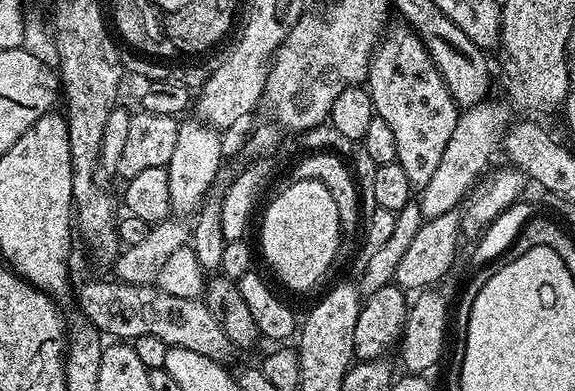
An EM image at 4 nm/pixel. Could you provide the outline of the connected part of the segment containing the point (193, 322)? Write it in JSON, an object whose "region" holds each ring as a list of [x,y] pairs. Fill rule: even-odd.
{"region":[[[110,280],[111,282],[87,282],[79,290],[79,306],[83,309],[82,317],[86,321],[90,322],[96,330],[99,331],[100,335],[107,336],[112,334],[110,337],[115,340],[134,340],[141,336],[157,336],[157,340],[161,340],[164,344],[169,346],[176,346],[177,348],[190,348],[193,352],[201,352],[201,356],[209,356],[215,362],[226,363],[227,357],[233,353],[233,347],[229,336],[225,336],[225,332],[221,332],[221,324],[217,324],[217,320],[213,320],[213,312],[209,312],[206,301],[200,300],[199,298],[178,298],[172,294],[161,292],[160,287],[155,284],[148,284],[146,286],[129,286],[125,282],[118,280]]]}

